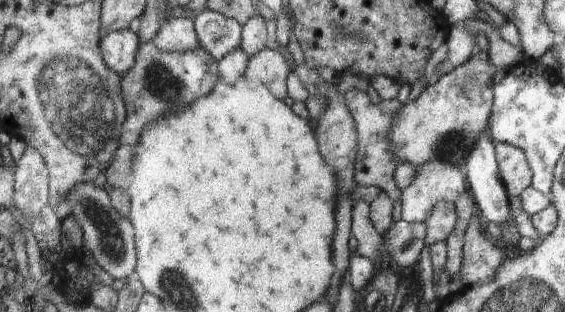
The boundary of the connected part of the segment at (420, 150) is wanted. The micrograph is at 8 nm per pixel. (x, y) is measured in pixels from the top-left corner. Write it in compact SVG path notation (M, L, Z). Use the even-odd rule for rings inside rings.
M487 51L475 53L469 61L454 71L434 79L416 101L406 101L392 121L392 147L396 147L398 161L406 161L419 168L428 161L446 161L454 165L464 165L475 149L479 137L491 119L492 77L496 73L494 65L488 61ZM474 79L480 87L482 99L470 99L464 95L464 83Z

